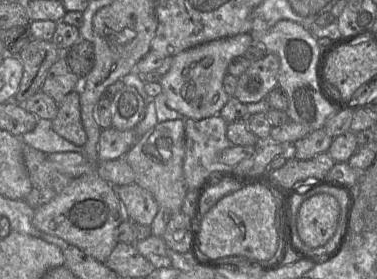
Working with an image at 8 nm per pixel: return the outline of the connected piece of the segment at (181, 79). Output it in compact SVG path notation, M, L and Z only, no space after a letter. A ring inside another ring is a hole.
M250 33L237 34L186 49L167 60L159 83L167 106L194 120L218 115L230 98L223 87L228 65L235 57L243 56L253 42Z

